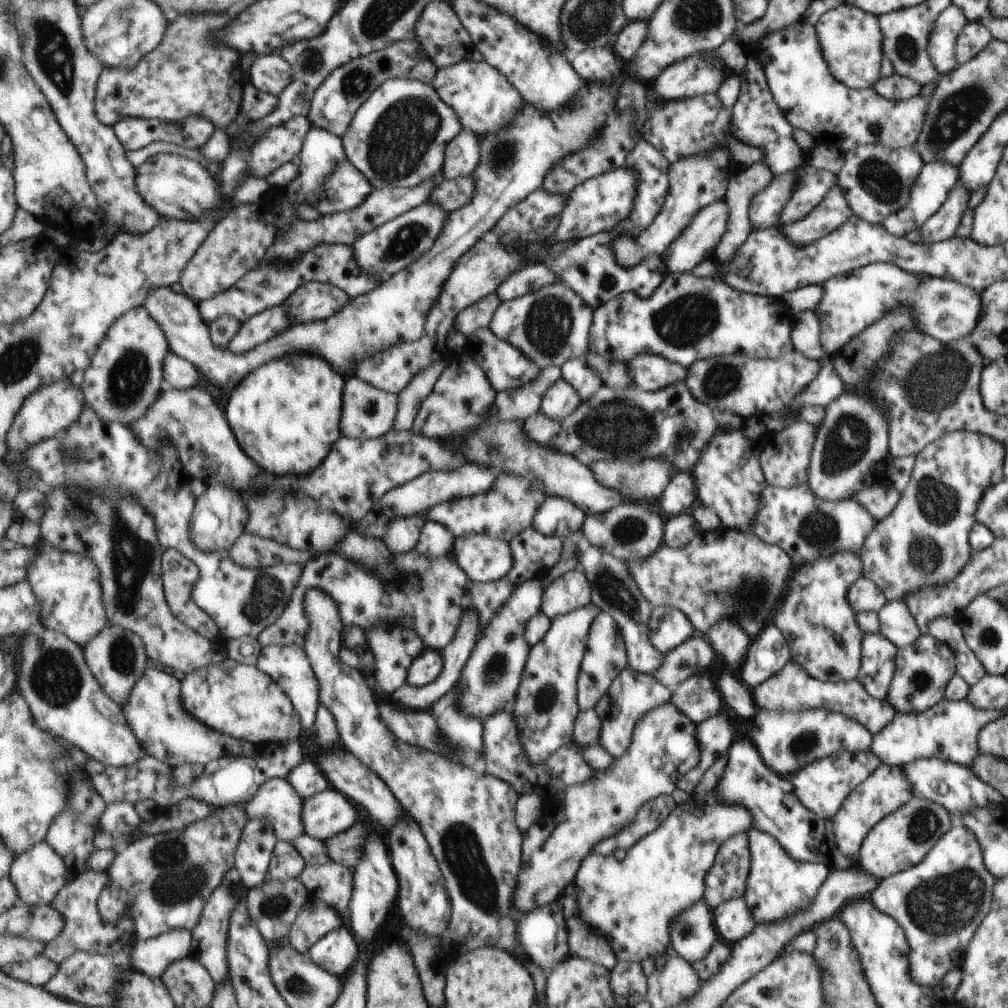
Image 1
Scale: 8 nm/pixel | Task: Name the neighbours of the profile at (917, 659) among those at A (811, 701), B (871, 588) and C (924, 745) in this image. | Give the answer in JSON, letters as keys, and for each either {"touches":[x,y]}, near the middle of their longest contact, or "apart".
{"A":{"touches":[890,704]},"B":"apart","C":{"touches":[917,712]}}

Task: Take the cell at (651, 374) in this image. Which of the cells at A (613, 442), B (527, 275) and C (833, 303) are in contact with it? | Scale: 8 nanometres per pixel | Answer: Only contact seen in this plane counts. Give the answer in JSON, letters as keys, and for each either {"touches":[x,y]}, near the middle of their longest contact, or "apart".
{"A":{"touches":[658,389]},"B":"apart","C":"apart"}

